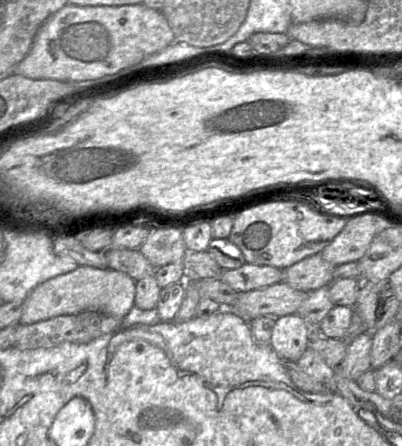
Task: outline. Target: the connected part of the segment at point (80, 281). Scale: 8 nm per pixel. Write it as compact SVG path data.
M79 265L74 271L51 278L34 288L22 303L20 323L30 325L61 315L100 312L118 320L134 305L135 280L124 272Z

